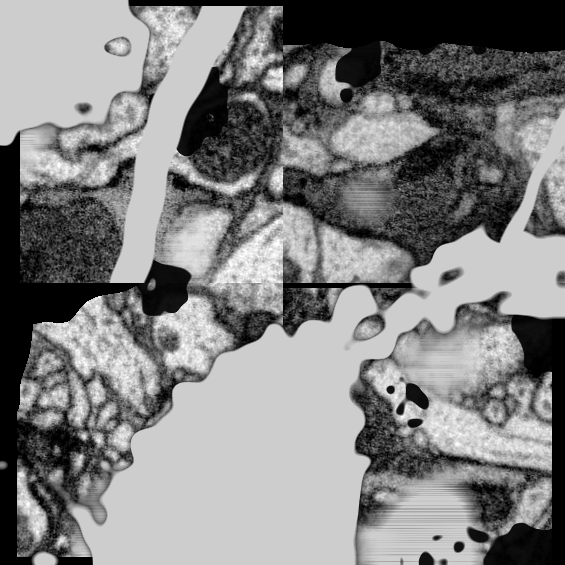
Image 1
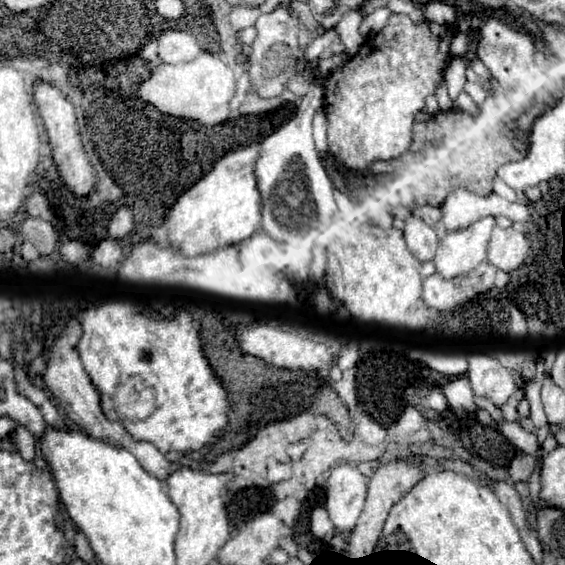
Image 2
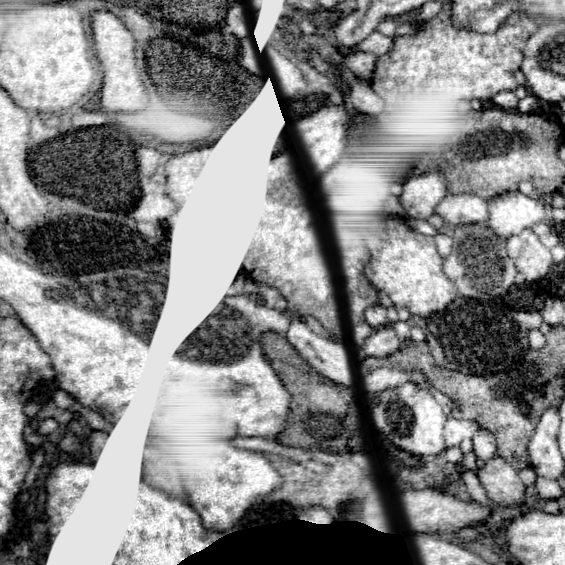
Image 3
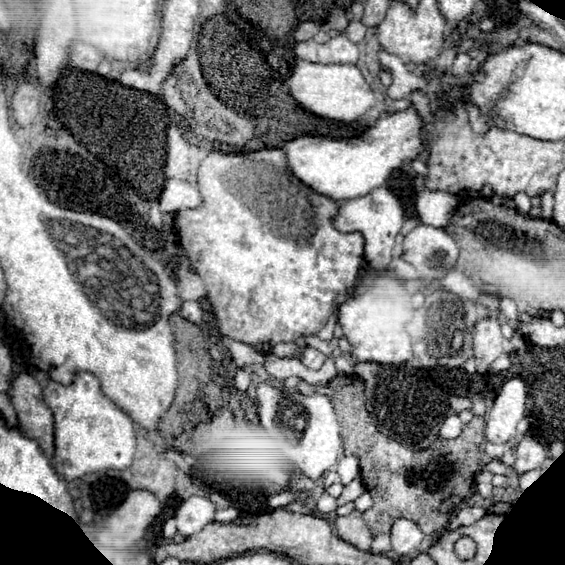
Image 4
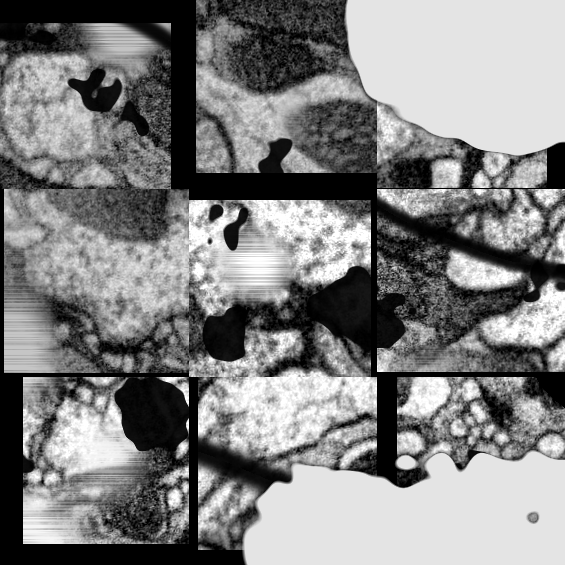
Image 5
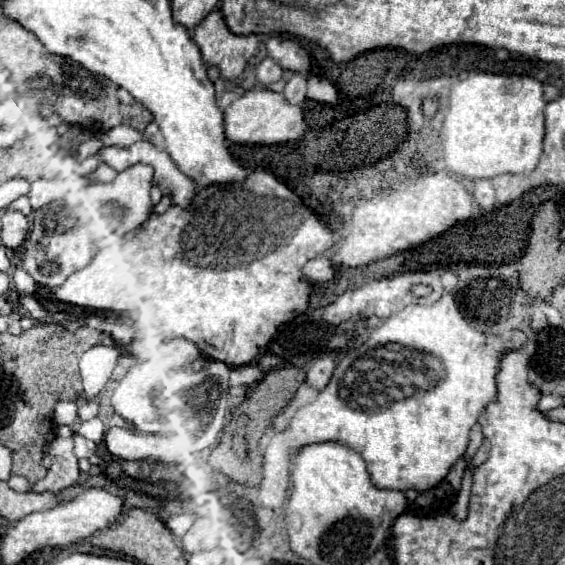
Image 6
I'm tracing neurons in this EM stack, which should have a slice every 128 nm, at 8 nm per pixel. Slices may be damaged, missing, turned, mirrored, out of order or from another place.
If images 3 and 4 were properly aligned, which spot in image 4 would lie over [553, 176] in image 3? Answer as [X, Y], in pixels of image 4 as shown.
[536, 291]

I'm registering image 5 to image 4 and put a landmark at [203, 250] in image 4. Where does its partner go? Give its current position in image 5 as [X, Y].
[45, 280]

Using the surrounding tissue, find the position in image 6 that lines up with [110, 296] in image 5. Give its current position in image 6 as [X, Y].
[256, 324]

